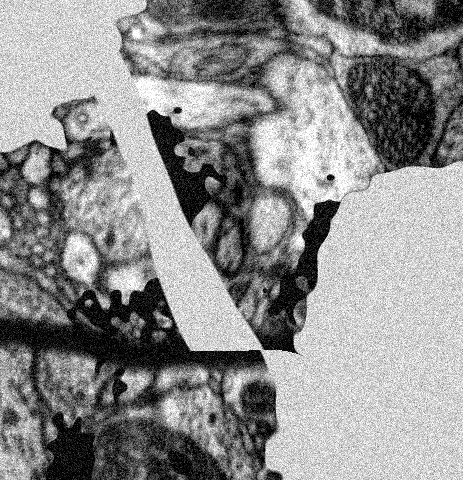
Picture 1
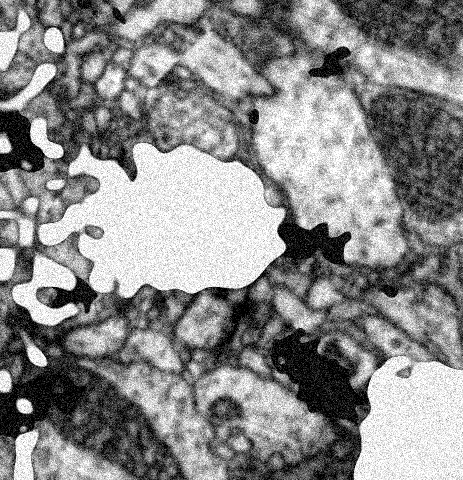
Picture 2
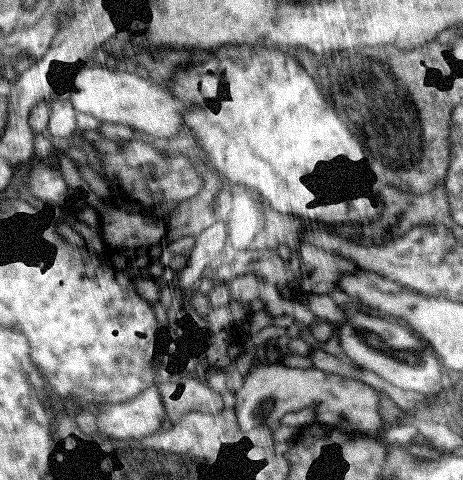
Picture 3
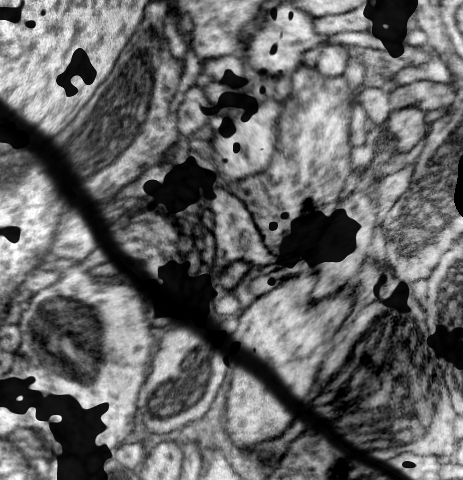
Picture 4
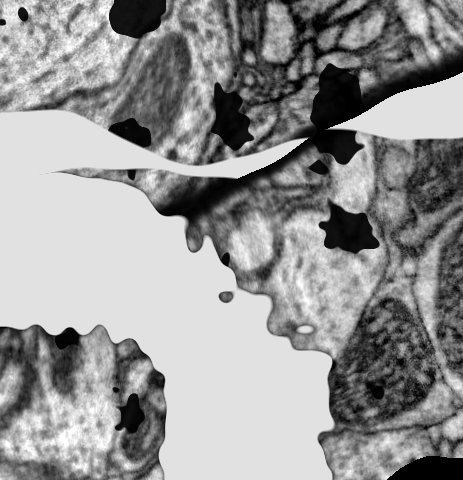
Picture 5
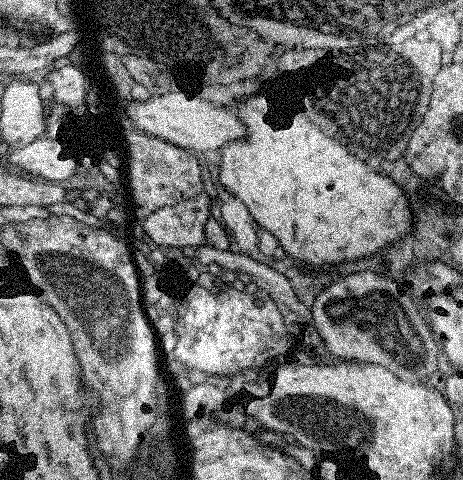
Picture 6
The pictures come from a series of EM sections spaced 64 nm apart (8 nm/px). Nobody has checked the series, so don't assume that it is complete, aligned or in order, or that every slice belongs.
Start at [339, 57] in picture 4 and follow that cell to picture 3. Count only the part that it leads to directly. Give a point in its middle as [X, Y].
[63, 120]

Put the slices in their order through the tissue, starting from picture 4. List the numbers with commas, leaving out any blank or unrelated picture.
4, 6, 5, 1, 2, 3

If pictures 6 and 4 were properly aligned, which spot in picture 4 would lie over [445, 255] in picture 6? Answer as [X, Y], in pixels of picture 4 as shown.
[217, 461]

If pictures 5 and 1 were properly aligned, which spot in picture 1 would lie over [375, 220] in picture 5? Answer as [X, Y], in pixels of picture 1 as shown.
[285, 77]

